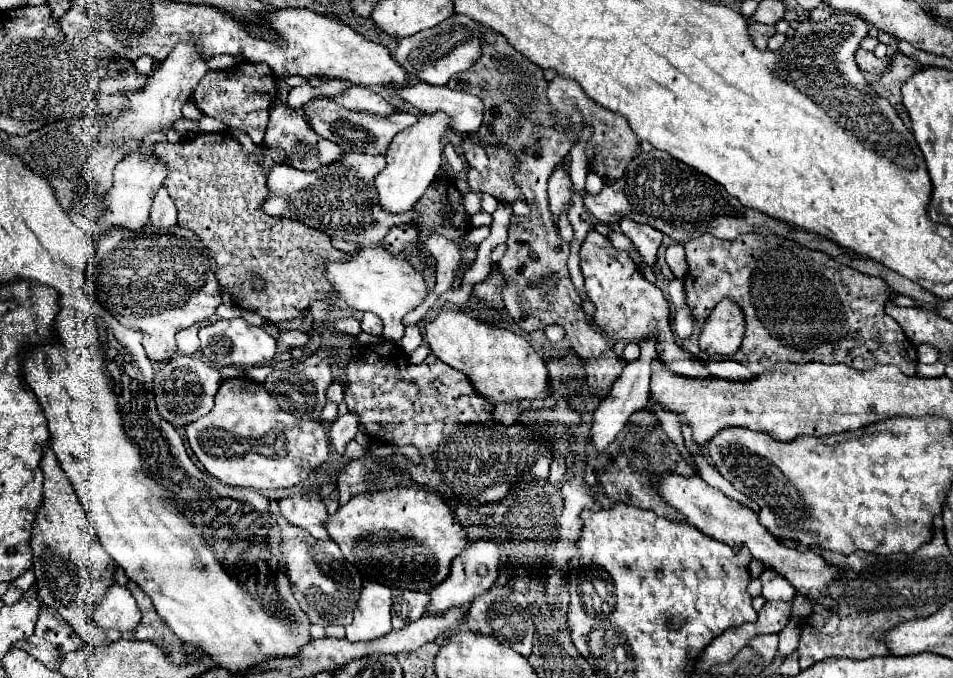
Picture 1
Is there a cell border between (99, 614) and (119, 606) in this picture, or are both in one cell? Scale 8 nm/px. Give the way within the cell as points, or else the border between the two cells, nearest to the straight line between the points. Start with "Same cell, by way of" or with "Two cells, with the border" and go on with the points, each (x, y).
Same cell, by way of (118, 603)

